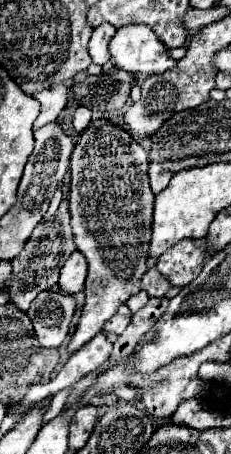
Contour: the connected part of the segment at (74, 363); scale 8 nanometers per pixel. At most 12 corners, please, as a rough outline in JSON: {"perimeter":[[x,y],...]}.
{"perimeter":[[98,333],[50,379],[52,395],[102,365],[112,343]]}

